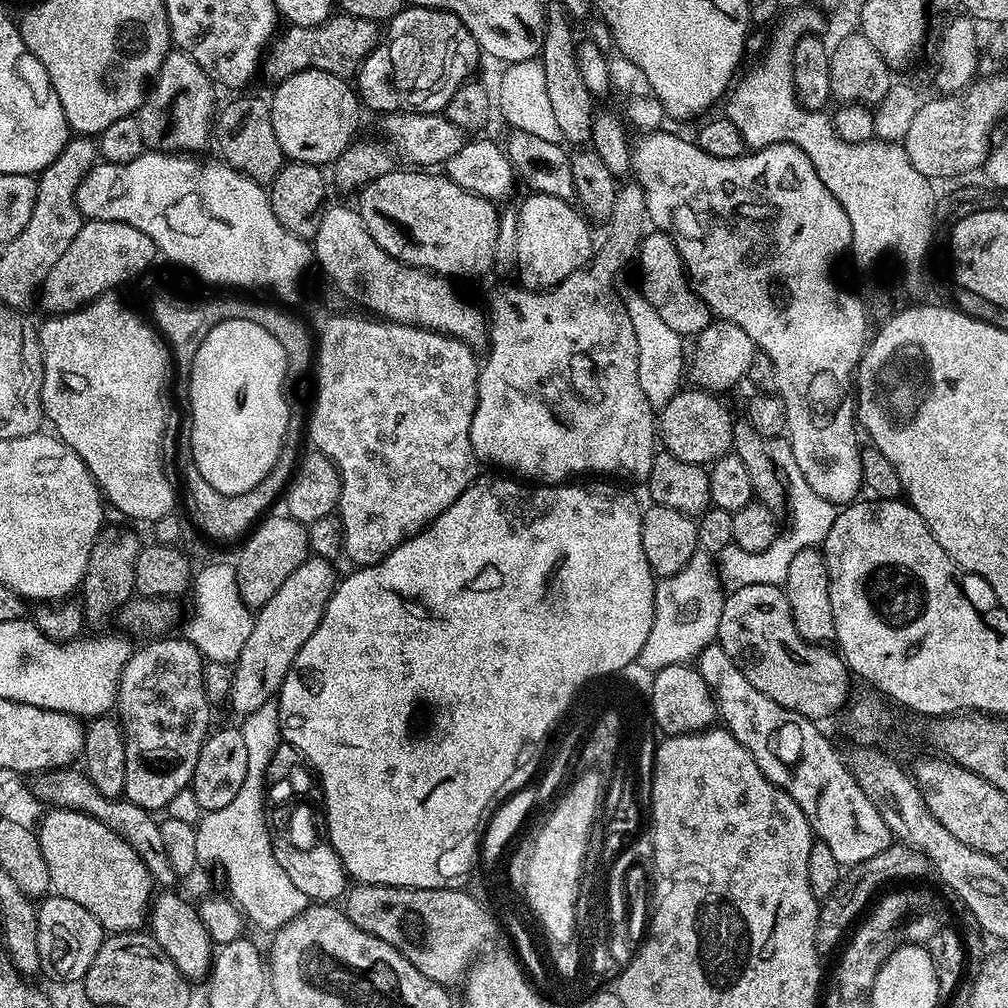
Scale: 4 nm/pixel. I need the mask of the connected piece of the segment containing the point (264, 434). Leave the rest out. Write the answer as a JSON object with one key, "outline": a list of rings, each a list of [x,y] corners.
{"outline":[[[241,316],[214,326],[202,346],[198,346],[186,401],[187,407],[192,407],[192,463],[214,490],[227,496],[244,496],[275,466],[288,422],[290,400],[284,397],[286,370],[287,354],[278,338],[258,326],[258,322],[246,322]]]}

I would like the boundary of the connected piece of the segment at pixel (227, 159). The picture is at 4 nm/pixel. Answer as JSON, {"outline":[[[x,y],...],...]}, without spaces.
{"outline":[[[240,96],[225,108],[223,105],[214,120],[214,144],[220,147],[224,163],[265,186],[271,185],[286,163],[282,146],[278,146],[278,134],[274,134],[272,106],[265,97]]]}

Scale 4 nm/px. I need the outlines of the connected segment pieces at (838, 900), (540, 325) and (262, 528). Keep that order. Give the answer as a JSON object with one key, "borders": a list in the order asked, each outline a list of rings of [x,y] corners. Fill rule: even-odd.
{"borders":[[[[894,842],[886,850],[882,850],[882,854],[874,854],[874,858],[866,858],[866,862],[851,865],[841,875],[840,881],[836,883],[831,894],[823,897],[816,931],[817,952],[821,957],[828,958],[832,951],[835,953],[841,947],[846,933],[857,923],[858,917],[877,895],[876,887],[879,884],[888,884],[891,880],[916,880],[919,876],[929,875],[929,872],[930,865],[926,857],[908,844],[899,842]],[[868,899],[870,899],[869,904]]],[[[628,178],[616,189],[614,210],[606,221],[608,237],[604,245],[599,245],[598,251],[584,267],[574,270],[556,288],[547,292],[529,292],[523,286],[516,288],[500,288],[492,296],[492,301],[486,307],[486,349],[488,357],[483,357],[476,377],[476,409],[470,422],[470,442],[477,457],[481,461],[489,460],[500,468],[509,468],[509,473],[523,478],[528,482],[539,482],[544,486],[555,486],[565,483],[569,478],[576,478],[579,472],[601,472],[601,477],[625,476],[628,480],[647,481],[652,465],[652,457],[658,451],[658,420],[654,415],[654,407],[647,401],[646,395],[638,384],[638,347],[634,338],[633,323],[626,312],[626,306],[616,293],[612,284],[612,276],[618,274],[625,267],[624,260],[637,255],[641,240],[649,227],[648,211],[644,205],[644,194],[640,191],[640,184],[635,178]]],[[[287,514],[279,515],[261,519],[239,545],[240,557],[234,560],[240,596],[253,610],[259,610],[276,593],[278,586],[282,586],[282,582],[286,582],[286,578],[290,578],[290,574],[294,574],[294,570],[310,556],[307,527]]]]}

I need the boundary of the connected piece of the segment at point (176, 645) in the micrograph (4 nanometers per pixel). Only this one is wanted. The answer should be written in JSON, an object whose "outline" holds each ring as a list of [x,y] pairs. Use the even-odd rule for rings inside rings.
{"outline":[[[168,638],[151,639],[154,641],[133,651],[120,675],[120,688],[116,692],[114,705],[124,729],[126,750],[124,796],[130,802],[149,810],[167,809],[170,798],[174,798],[178,790],[191,785],[194,766],[198,766],[198,754],[202,750],[204,740],[210,735],[208,723],[211,722],[214,712],[204,689],[206,663],[204,657],[186,638],[164,639]]]}

